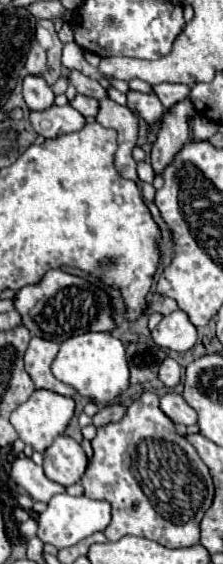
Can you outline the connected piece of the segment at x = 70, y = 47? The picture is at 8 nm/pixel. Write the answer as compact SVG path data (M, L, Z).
M70 42L64 46L64 52L62 52L62 64L68 68L68 70L78 70L86 76L92 76L94 80L100 80L100 78L106 78L98 74L98 70L94 66L90 66L86 60L84 60L84 50L76 44L76 42Z

